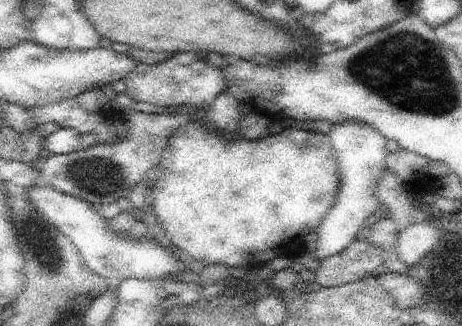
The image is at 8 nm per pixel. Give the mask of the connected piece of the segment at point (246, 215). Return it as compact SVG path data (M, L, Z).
M200 121L186 122L178 126L178 130L172 134L168 144L164 148L163 157L160 162L162 170L158 179L147 187L142 194L143 208L161 225L167 235L167 242L170 243L179 253L190 259L195 267L201 267L208 264L224 264L224 266L239 267L244 264L248 266L260 266L270 262L277 256L287 256L291 259L298 256L298 246L302 244L304 236L310 232L317 232L321 222L330 214L338 192L340 190L340 169L338 158L333 149L330 137L327 134L305 131L296 128L286 128L280 134L269 135L262 140L228 140L224 138L218 130L210 132L205 123Z

